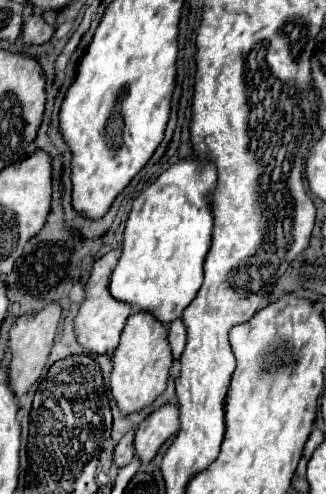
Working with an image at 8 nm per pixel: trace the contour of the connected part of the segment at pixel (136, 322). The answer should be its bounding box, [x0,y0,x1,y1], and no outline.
[110,312,172,414]

